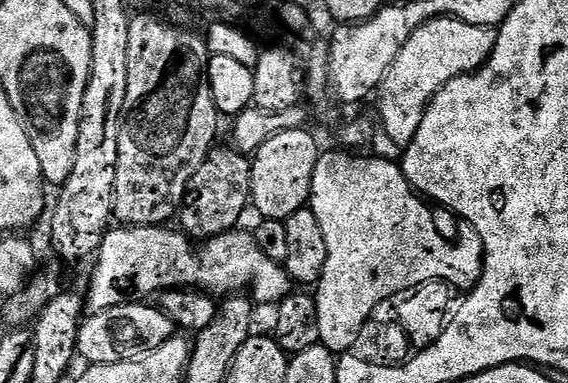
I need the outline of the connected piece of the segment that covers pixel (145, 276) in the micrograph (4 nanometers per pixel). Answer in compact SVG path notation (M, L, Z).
M124 226L109 229L95 259L92 287L86 290L89 311L109 310L127 302L152 300L166 290L185 288L195 288L213 296L228 296L253 286L256 289L255 301L271 304L279 304L290 293L288 271L281 263L270 260L270 256L258 248L255 237L249 231L247 234L244 228L228 230L216 238L201 241L199 245L179 229L168 229L172 228Z

